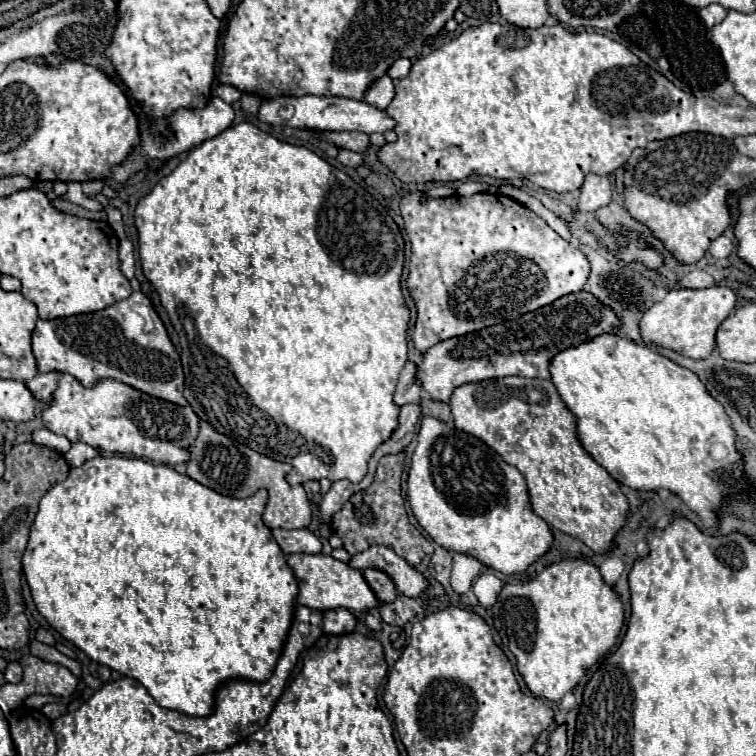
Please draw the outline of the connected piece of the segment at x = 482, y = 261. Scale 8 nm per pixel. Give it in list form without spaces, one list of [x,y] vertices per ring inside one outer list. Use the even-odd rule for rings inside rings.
[[[415,190],[403,196],[399,208],[411,242],[407,288],[417,308],[411,340],[419,352],[425,352],[441,340],[517,318],[547,306],[557,298],[575,294],[589,278],[589,260],[577,246],[563,240],[535,212],[503,194],[481,192],[467,198],[427,198],[427,192]]]

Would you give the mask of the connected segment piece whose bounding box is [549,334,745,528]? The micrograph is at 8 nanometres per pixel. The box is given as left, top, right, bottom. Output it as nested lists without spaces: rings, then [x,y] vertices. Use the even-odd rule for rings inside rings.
[[[599,334],[589,342],[561,350],[549,362],[551,382],[577,420],[577,436],[591,458],[601,464],[619,484],[635,490],[669,488],[701,516],[707,528],[717,526],[715,510],[721,498],[745,488],[741,454],[735,450],[735,432],[723,406],[711,398],[703,382],[687,368],[619,334]]]

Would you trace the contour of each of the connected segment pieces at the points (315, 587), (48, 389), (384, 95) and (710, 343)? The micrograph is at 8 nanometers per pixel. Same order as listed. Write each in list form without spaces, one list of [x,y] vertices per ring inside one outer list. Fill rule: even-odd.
[[[291,554],[287,564],[293,568],[293,574],[295,574],[295,580],[297,580],[297,586],[299,586],[297,602],[301,606],[325,612],[325,610],[333,610],[333,608],[367,610],[367,608],[373,608],[373,606],[379,604],[375,594],[371,592],[369,584],[365,582],[363,572],[355,570],[355,568],[349,568],[347,564],[343,564],[343,562],[339,562],[331,556],[325,556],[325,554],[309,554],[309,556]],[[301,564],[307,570],[297,570]]]
[[[47,372],[47,374],[37,374],[33,376],[31,380],[25,382],[25,386],[31,390],[31,394],[35,394],[37,400],[51,400],[53,396],[53,390],[57,386],[57,378],[59,378],[59,372]]]
[[[381,76],[365,90],[363,102],[369,102],[371,106],[377,106],[379,110],[385,110],[389,106],[389,102],[393,100],[393,96],[395,96],[393,80],[389,76]]]
[[[711,286],[703,290],[669,290],[661,302],[655,302],[641,320],[641,336],[645,342],[671,348],[689,358],[707,358],[715,348],[715,332],[719,324],[735,308],[735,292],[727,286]]]

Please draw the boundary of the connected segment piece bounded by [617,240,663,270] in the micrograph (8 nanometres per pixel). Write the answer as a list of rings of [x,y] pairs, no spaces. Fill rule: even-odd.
[[[633,240],[627,246],[623,246],[617,256],[625,262],[641,262],[643,266],[647,266],[649,270],[657,270],[663,264],[663,258],[653,252],[651,248],[647,248],[647,244],[643,240]]]

